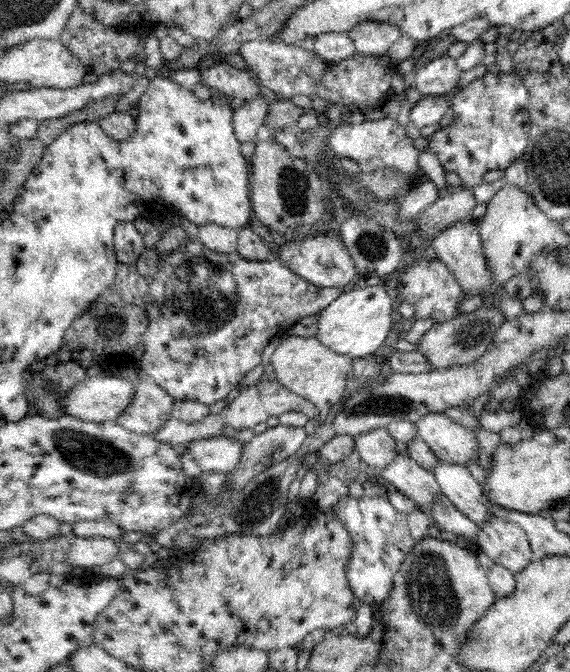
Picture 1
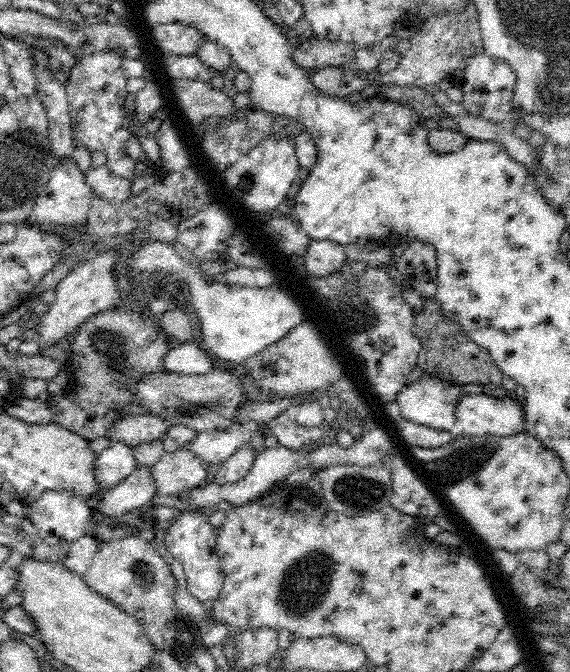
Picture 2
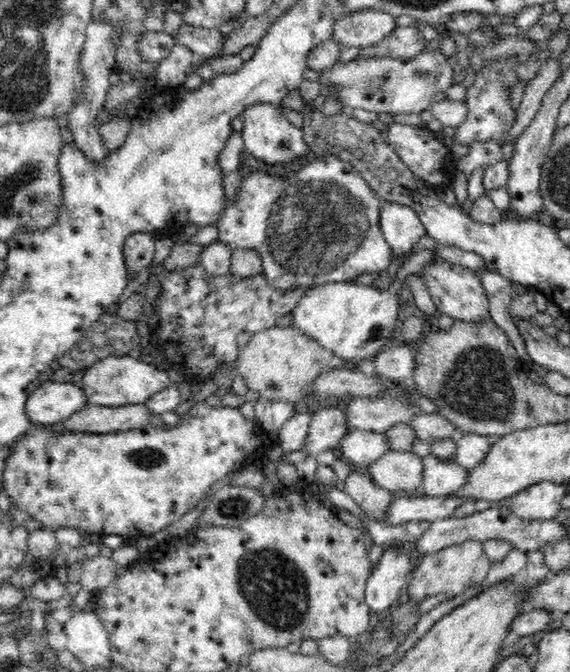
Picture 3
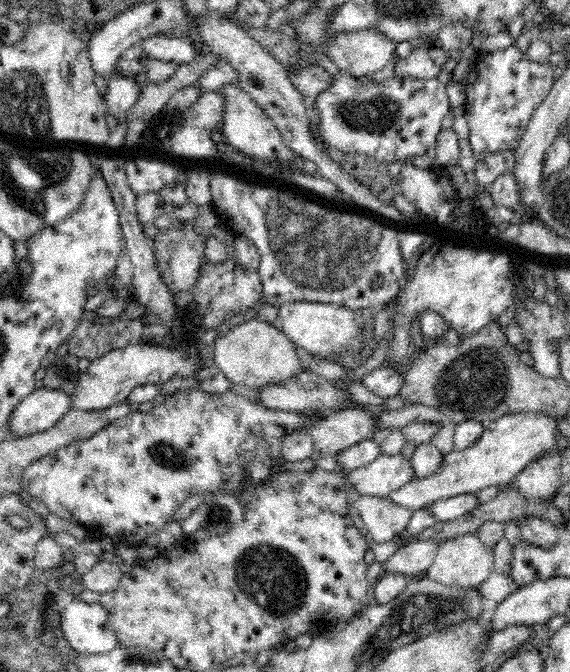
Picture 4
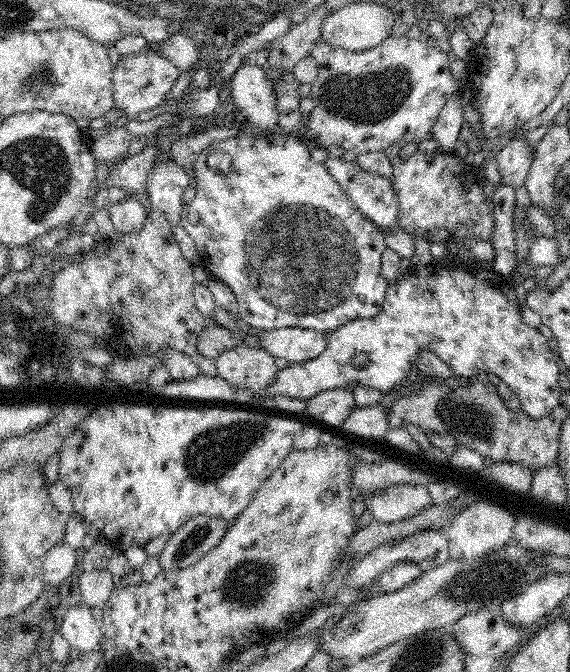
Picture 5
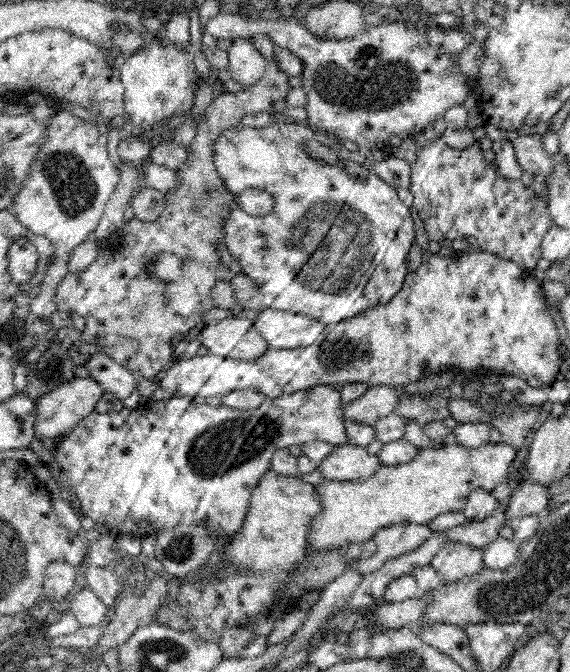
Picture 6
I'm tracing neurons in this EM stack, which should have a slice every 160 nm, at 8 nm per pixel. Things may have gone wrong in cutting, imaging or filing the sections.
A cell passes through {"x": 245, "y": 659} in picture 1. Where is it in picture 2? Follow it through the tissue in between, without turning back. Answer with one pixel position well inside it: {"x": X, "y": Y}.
{"x": 328, "y": 655}

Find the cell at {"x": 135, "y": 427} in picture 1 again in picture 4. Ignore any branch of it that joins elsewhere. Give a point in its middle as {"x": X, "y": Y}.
{"x": 113, "y": 378}

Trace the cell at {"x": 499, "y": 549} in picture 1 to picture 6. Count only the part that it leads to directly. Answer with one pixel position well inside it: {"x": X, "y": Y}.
{"x": 552, "y": 454}

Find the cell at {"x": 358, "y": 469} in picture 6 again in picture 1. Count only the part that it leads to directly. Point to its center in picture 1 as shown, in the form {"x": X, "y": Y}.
{"x": 410, "y": 479}

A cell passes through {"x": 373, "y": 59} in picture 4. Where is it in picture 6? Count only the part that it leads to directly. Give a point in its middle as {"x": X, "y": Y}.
{"x": 342, "y": 19}

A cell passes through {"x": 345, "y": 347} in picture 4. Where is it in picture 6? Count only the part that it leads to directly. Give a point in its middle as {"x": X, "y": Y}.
{"x": 285, "y": 330}

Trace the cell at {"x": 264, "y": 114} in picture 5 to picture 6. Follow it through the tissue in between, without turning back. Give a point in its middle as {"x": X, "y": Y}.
{"x": 246, "y": 62}

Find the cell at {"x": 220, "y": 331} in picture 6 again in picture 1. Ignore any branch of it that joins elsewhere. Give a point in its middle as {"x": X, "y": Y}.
{"x": 303, "y": 364}

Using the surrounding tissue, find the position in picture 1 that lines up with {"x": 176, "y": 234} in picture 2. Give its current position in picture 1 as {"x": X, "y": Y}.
{"x": 415, "y": 248}

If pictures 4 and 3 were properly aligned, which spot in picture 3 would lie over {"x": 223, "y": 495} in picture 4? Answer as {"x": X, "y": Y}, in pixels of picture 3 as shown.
{"x": 232, "y": 499}

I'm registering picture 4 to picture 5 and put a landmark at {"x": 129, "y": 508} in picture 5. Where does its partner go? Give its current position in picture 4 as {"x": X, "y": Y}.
{"x": 122, "y": 506}

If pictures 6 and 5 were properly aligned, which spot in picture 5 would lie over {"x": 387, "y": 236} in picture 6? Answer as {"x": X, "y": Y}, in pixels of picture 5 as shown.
{"x": 359, "y": 251}

